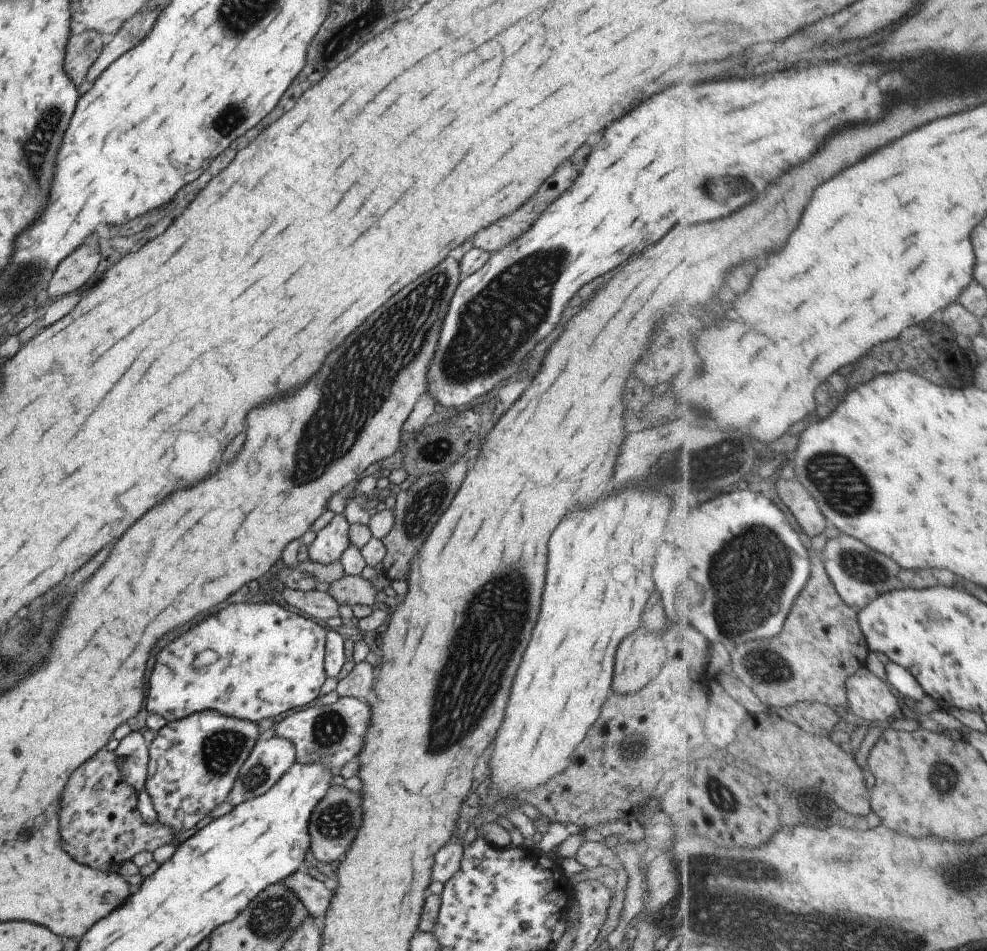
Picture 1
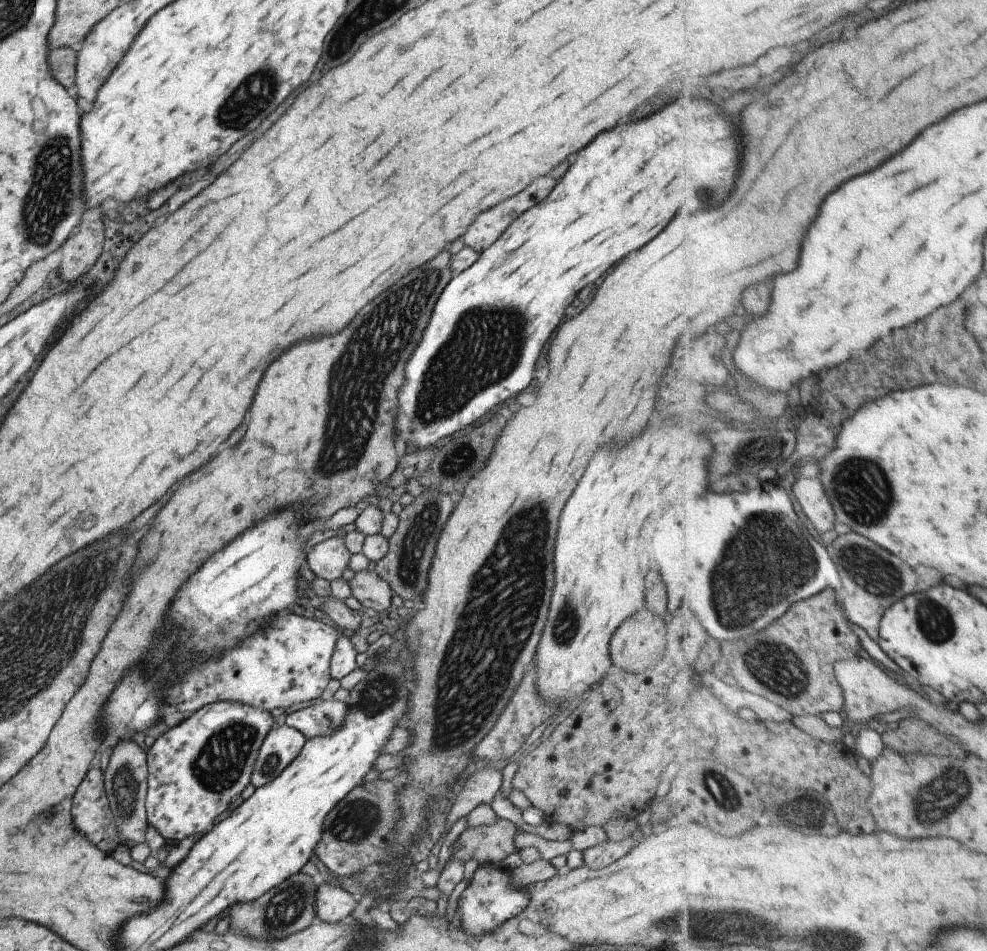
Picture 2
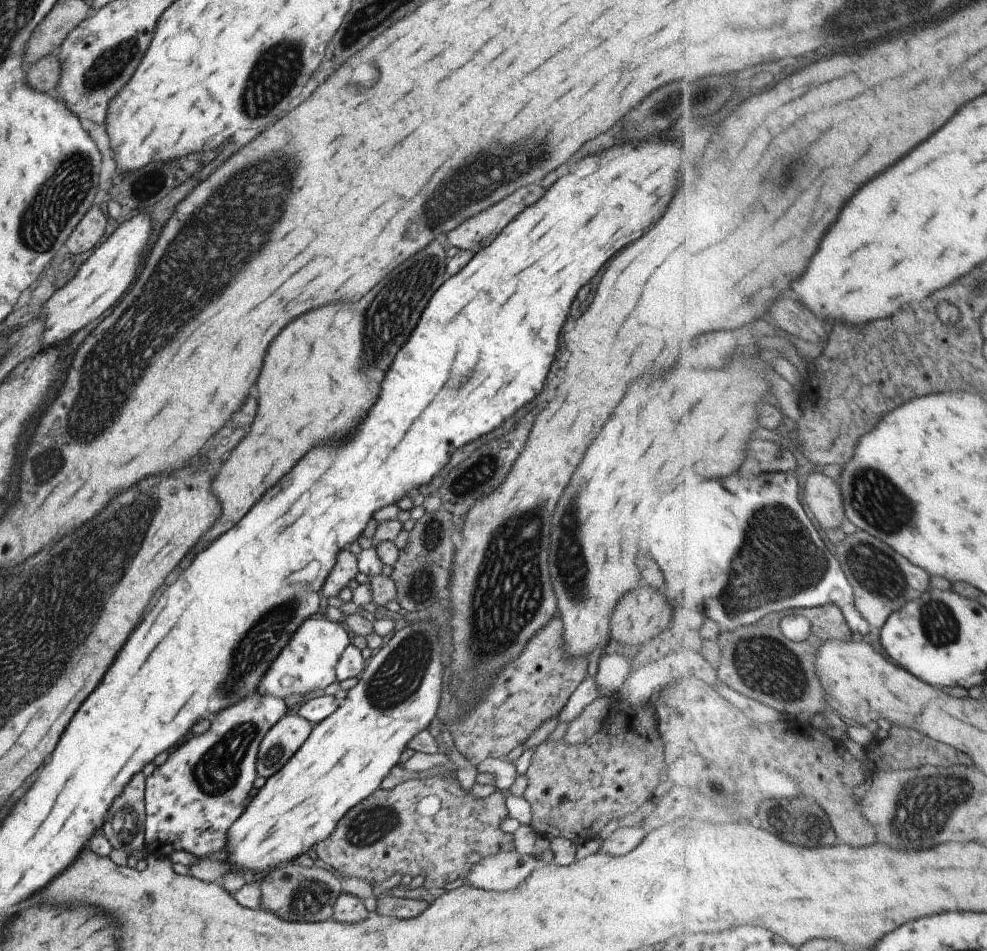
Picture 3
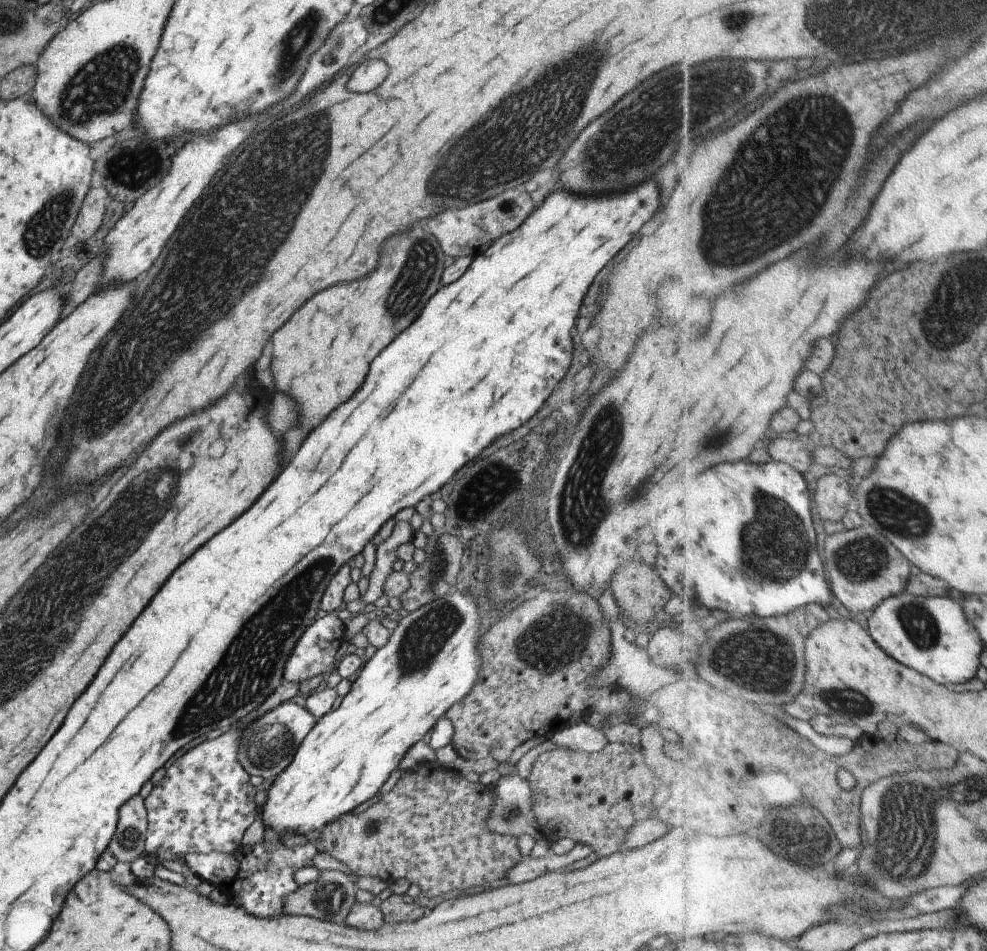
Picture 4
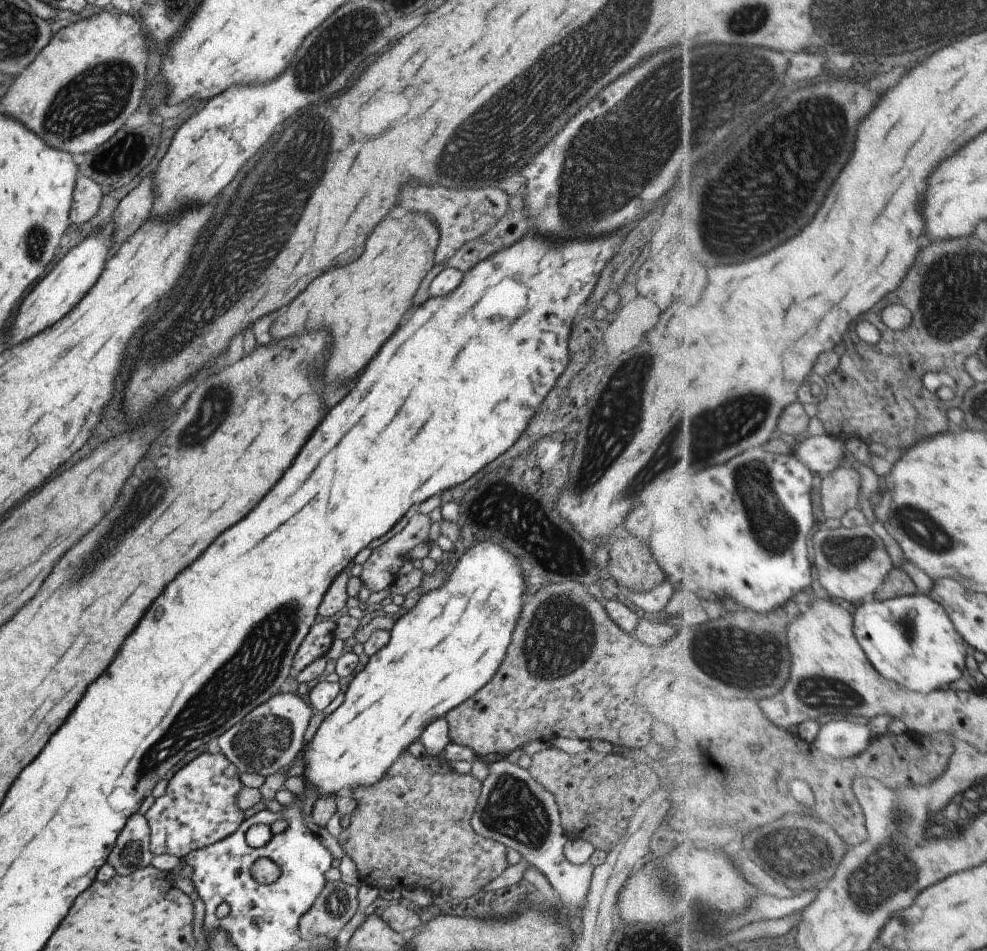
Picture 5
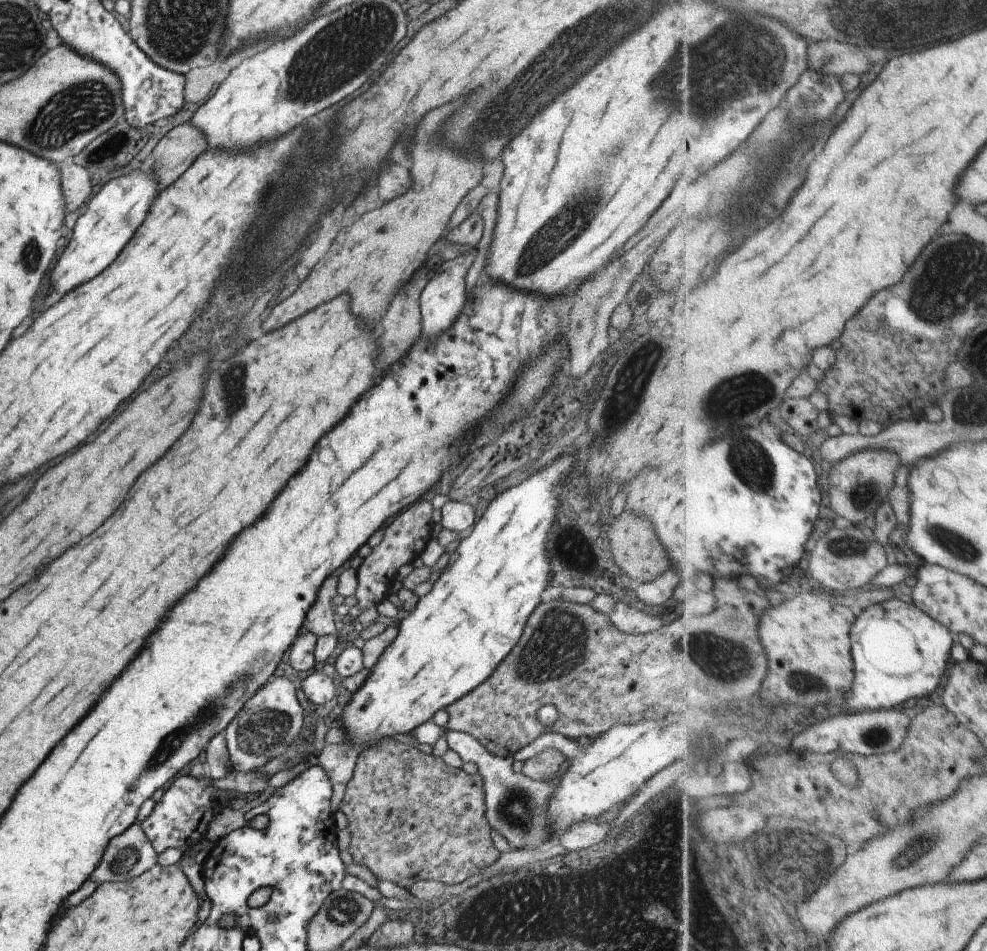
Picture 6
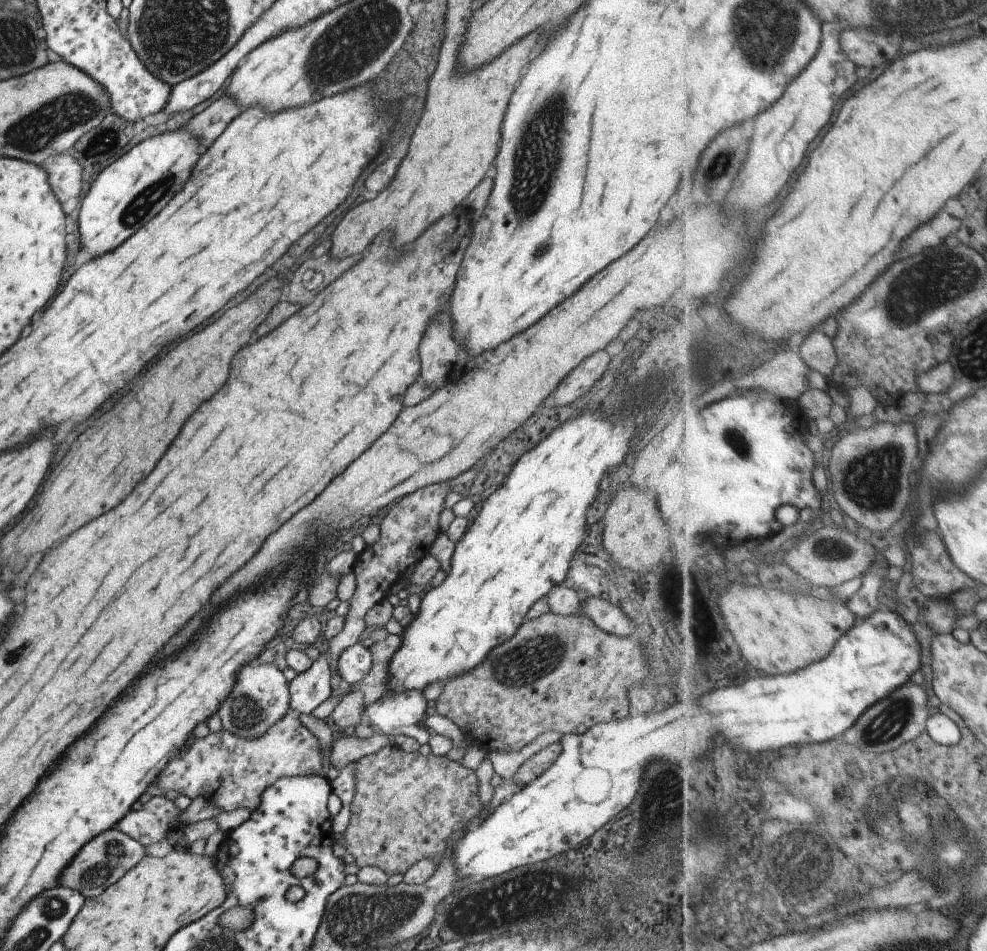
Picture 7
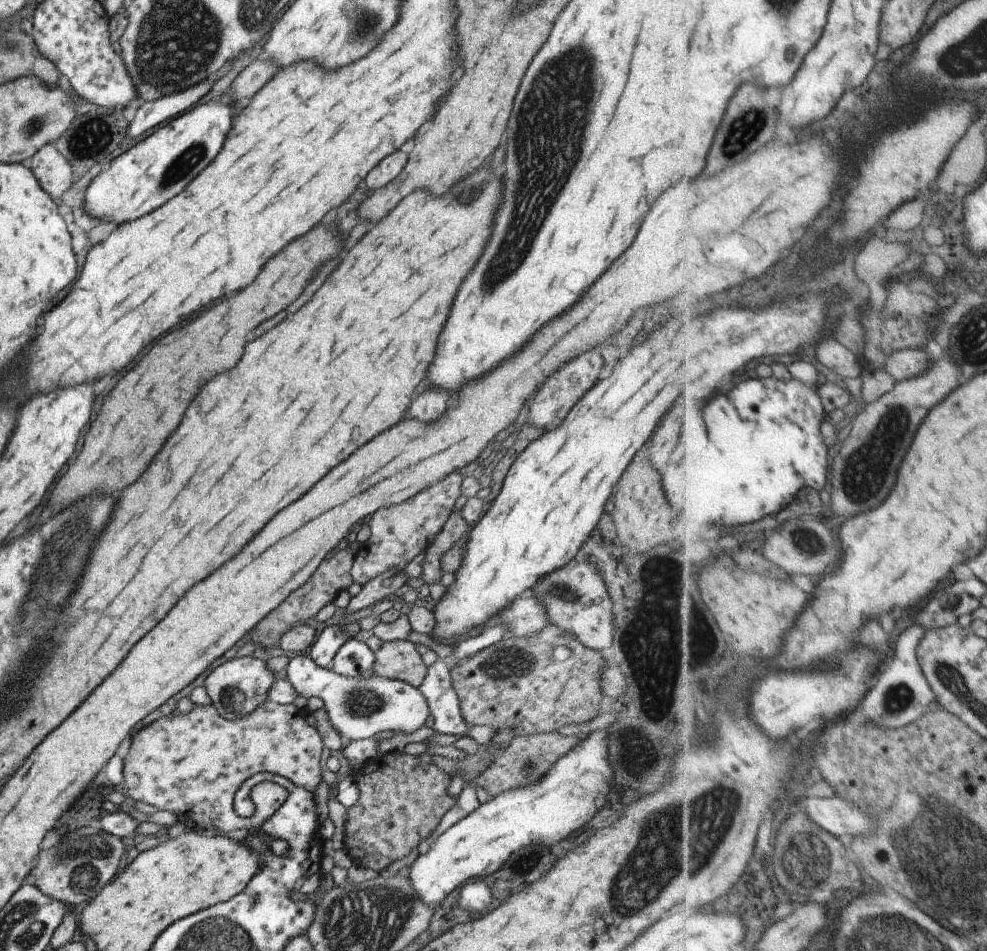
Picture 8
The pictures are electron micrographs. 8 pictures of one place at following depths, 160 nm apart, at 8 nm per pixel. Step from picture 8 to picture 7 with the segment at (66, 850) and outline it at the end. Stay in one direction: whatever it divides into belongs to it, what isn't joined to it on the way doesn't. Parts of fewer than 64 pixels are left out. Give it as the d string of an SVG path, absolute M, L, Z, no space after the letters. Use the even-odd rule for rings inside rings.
M118 827L108 830L106 834L100 834L92 842L88 842L74 862L66 868L66 874L62 874L62 886L68 886L72 890L82 892L87 898L102 894L109 886L118 882L124 874L132 870L146 854L146 847L142 846L137 840L130 838Z

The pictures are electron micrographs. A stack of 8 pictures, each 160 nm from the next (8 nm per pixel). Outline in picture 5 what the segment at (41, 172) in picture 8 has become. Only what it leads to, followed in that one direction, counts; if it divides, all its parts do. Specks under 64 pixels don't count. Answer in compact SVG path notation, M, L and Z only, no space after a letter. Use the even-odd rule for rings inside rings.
M79 175L69 212L70 223L84 224L97 216L103 197L101 189L94 180Z

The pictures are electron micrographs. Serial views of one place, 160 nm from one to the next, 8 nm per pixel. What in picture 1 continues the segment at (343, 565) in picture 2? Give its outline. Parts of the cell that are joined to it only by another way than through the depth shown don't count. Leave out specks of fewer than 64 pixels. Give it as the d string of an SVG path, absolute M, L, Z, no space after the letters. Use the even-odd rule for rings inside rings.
M336 514L332 522L316 534L316 540L307 548L308 558L322 565L339 561L342 552L350 544L349 526L344 514Z

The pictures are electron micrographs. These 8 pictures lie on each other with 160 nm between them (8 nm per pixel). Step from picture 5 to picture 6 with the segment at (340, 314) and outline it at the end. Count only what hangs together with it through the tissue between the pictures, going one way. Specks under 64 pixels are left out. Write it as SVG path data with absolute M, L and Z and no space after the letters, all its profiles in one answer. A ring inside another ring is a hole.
M452 102L436 108L422 120L412 146L414 188L410 188L404 196L390 200L382 208L360 216L352 226L342 228L332 248L312 268L310 276L300 284L300 288L288 300L280 302L264 320L264 332L278 330L340 294L350 296L350 310L364 326L374 326L382 320L396 292L416 274L420 266L427 265L430 248L442 237L450 216L462 198L483 179L484 166L480 162L470 162L466 156L460 156L448 148L444 148L442 154L440 144L434 140L442 118L446 120L450 112L458 108L458 104L460 102Z

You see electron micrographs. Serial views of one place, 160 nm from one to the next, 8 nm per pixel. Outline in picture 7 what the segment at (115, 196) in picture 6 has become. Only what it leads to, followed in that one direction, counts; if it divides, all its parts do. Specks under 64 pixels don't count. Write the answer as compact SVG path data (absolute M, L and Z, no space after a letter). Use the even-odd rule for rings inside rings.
M181 128L143 141L103 170L80 201L80 213L76 223L80 233L80 250L86 250L92 260L97 259L106 252L116 250L122 242L126 242L142 226L146 226L146 222L150 222L150 218L154 218L154 214L158 214L166 206L166 202L174 198L174 194L182 188L182 182L188 180L199 159L199 148L195 134L191 135Z

